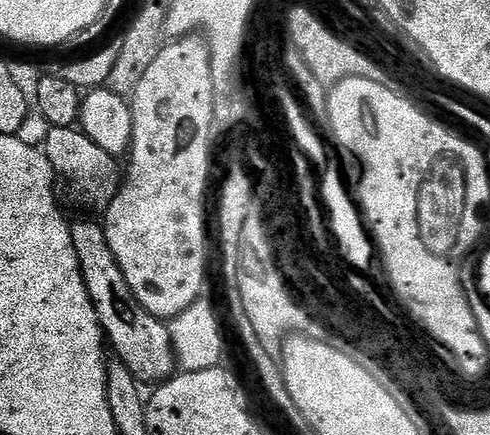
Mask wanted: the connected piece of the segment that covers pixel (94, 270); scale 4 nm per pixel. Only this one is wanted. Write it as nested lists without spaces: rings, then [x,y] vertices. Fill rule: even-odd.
[[[82,219],[79,223],[76,223],[76,221],[70,223],[70,232],[76,249],[76,257],[82,262],[82,276],[86,282],[86,288],[92,297],[98,320],[113,354],[120,361],[124,361],[124,365],[143,384],[158,385],[171,378],[176,371],[176,358],[169,326],[163,320],[156,318],[153,311],[144,309],[138,304],[138,299],[132,293],[128,281],[108,245],[105,226],[101,222],[89,223],[88,220]]]

